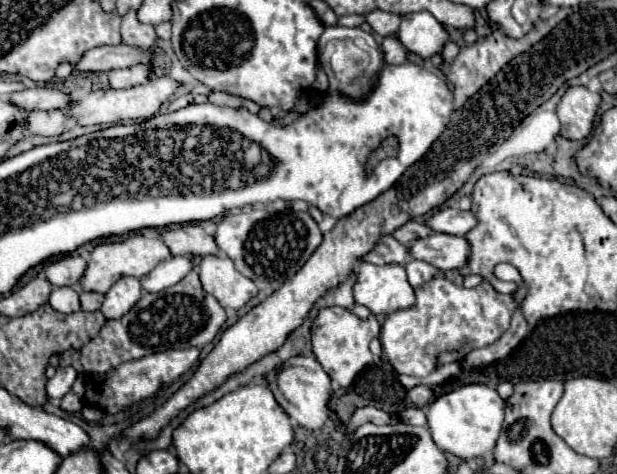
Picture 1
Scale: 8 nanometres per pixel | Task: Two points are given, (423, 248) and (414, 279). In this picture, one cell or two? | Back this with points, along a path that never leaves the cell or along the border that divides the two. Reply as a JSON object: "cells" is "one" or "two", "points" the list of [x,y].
{"cells":"two","points":[[409,258],[430,263],[430,265],[436,267],[438,271]]}

